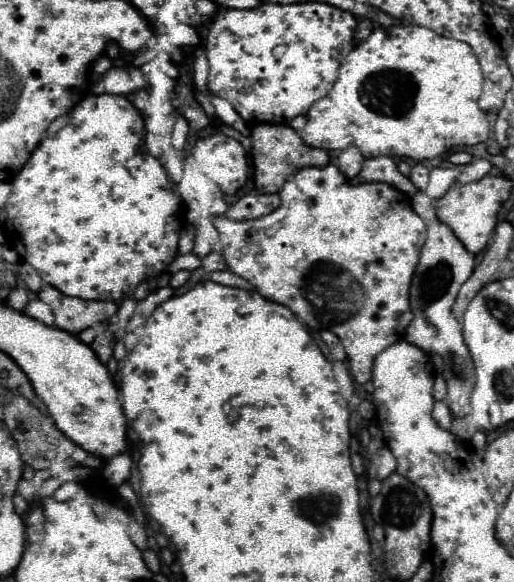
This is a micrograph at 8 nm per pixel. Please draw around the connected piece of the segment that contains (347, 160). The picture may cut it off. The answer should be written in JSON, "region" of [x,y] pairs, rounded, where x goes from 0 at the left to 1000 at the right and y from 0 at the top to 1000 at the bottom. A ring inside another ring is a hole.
{"region":[[[673,254],[658,265],[658,271],[650,275],[650,282],[658,285],[658,292],[673,302],[673,306],[689,306],[696,302],[700,289],[704,289],[704,278],[708,278],[708,268],[696,254]]]}

